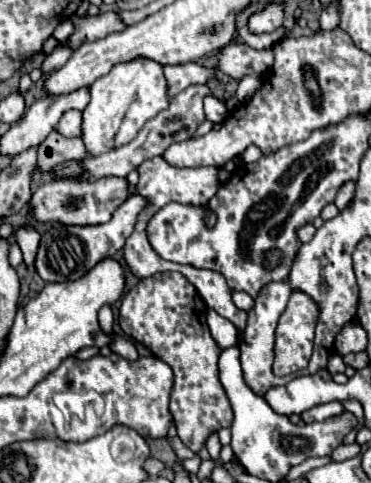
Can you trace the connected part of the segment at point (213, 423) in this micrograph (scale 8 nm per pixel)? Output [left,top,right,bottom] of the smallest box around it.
[120,271,232,451]

